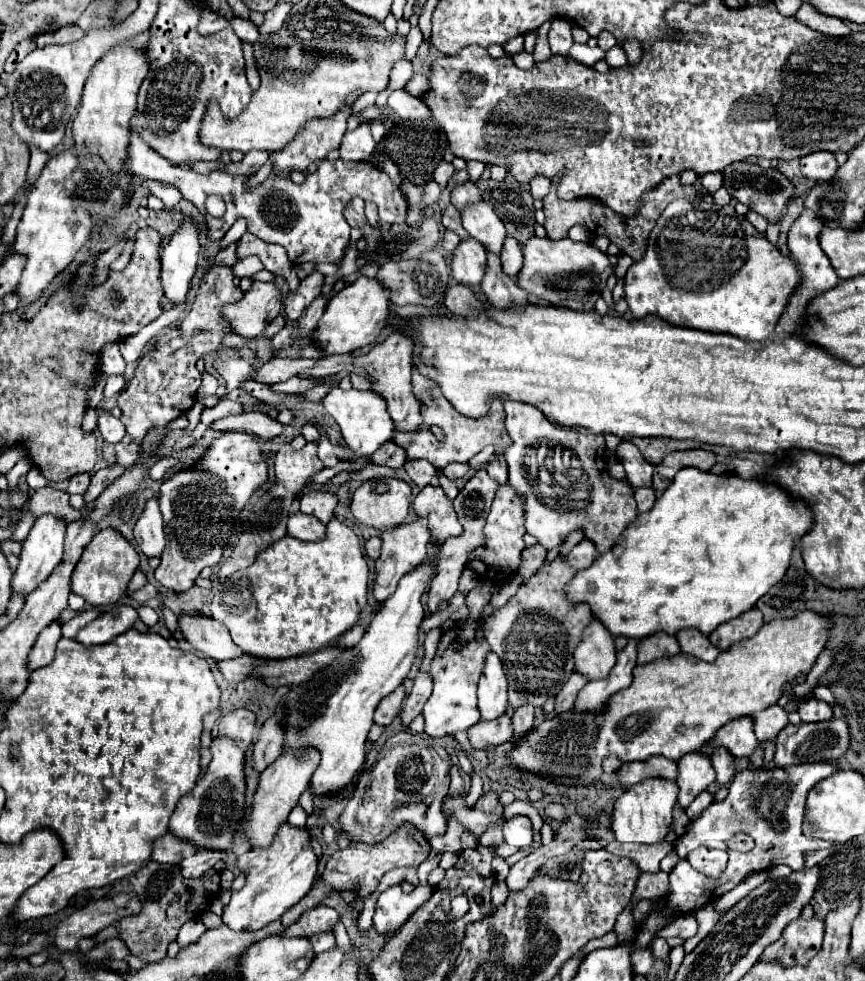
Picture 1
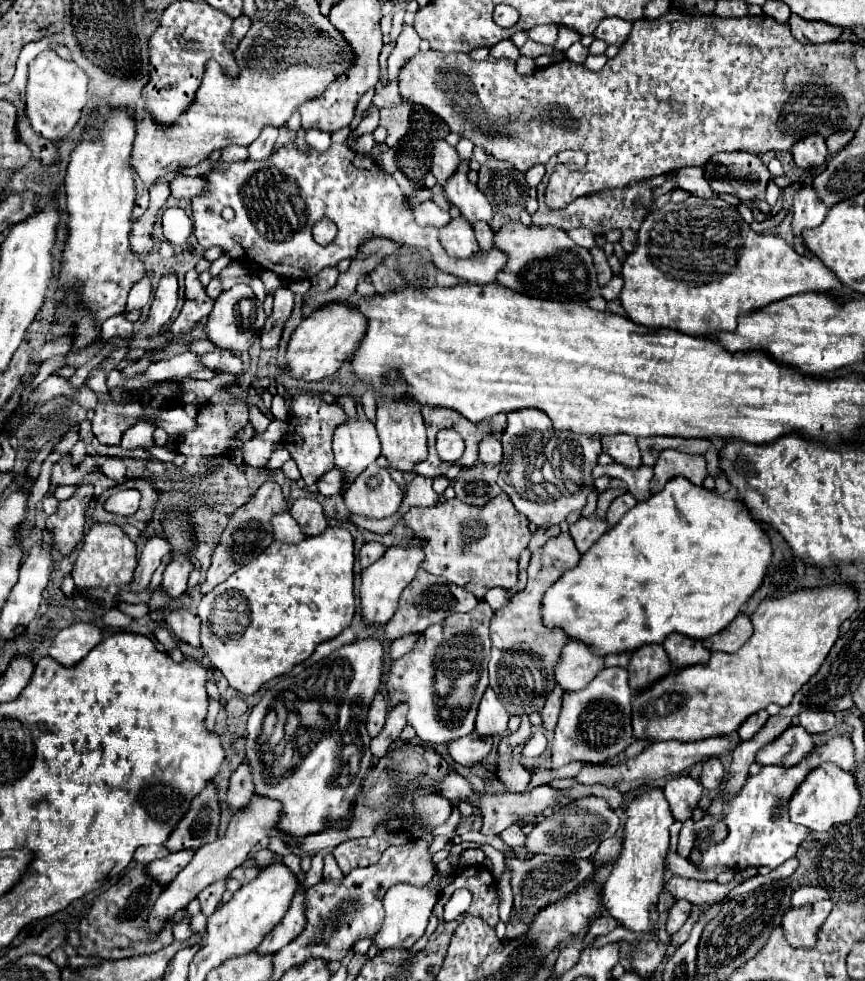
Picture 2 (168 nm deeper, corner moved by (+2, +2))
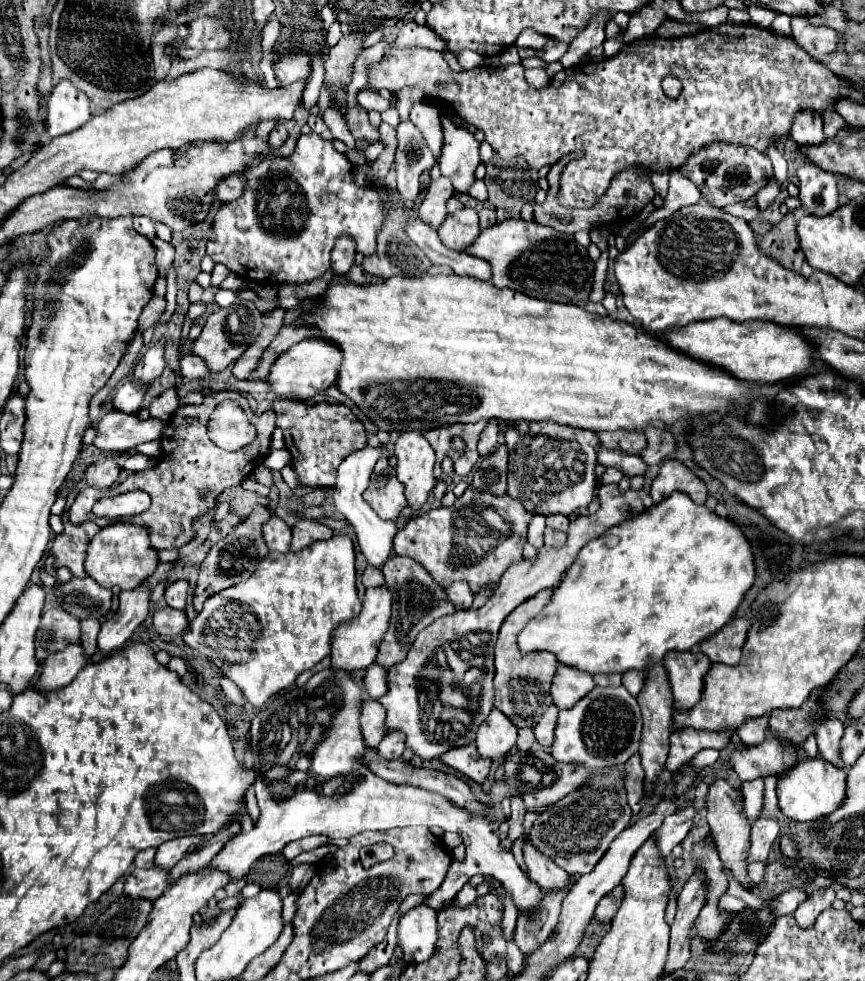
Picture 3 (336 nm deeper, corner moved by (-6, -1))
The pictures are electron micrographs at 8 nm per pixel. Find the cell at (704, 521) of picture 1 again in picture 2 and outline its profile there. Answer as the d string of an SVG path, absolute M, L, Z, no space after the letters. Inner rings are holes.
M675 477L669 479L665 489L661 493L655 493L649 497L649 501L637 503L633 509L629 509L621 521L609 529L603 537L599 537L599 541L581 557L579 565L569 569L543 597L543 623L547 627L561 627L569 637L575 637L583 643L589 643L597 653L601 655L609 655L609 653L621 653L621 651L633 651L641 645L647 643L663 643L665 637L673 631L679 631L687 637L693 639L707 639L719 631L723 631L723 627L727 627L727 623L731 623L739 613L741 607L749 601L749 597L759 589L759 585L765 579L767 567L771 565L773 559L773 549L771 549L771 539L765 533L765 529L761 527L761 523L757 523L747 505L741 499L723 499L715 489L705 489L699 485L693 485L687 477Z

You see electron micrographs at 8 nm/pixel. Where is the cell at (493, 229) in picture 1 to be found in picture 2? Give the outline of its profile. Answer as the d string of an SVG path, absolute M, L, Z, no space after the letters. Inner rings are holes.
M461 161L457 173L445 185L447 199L451 205L455 205L461 211L461 215L469 223L475 221L491 223L493 207L489 205L487 197L473 183L467 181L467 171L469 171L469 161Z

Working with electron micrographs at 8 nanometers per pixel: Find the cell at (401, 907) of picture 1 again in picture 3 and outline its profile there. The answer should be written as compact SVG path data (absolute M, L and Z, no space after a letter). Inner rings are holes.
M419 904L403 914L399 920L399 942L407 964L427 962L435 954L437 912Z

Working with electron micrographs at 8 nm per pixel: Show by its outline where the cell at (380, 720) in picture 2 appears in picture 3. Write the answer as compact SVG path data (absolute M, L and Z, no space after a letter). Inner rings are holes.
M363 696L363 704L361 704L361 736L365 740L367 746L377 746L383 736L383 722L385 722L385 710L379 706L377 700L371 700L367 696Z

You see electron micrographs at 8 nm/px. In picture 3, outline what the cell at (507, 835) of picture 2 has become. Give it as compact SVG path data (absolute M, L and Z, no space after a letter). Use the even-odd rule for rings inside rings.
M527 840L523 846L523 854L529 868L529 878L543 890L563 890L569 886L571 876L555 866L555 862L551 862L549 858L543 858L543 854L539 854L539 850L535 850L535 846L531 846L531 842Z

